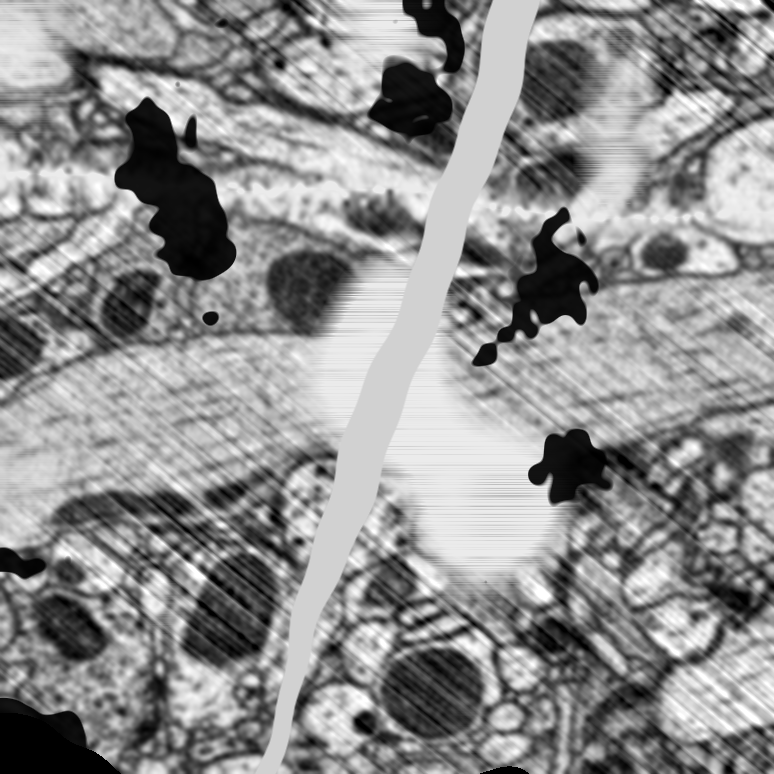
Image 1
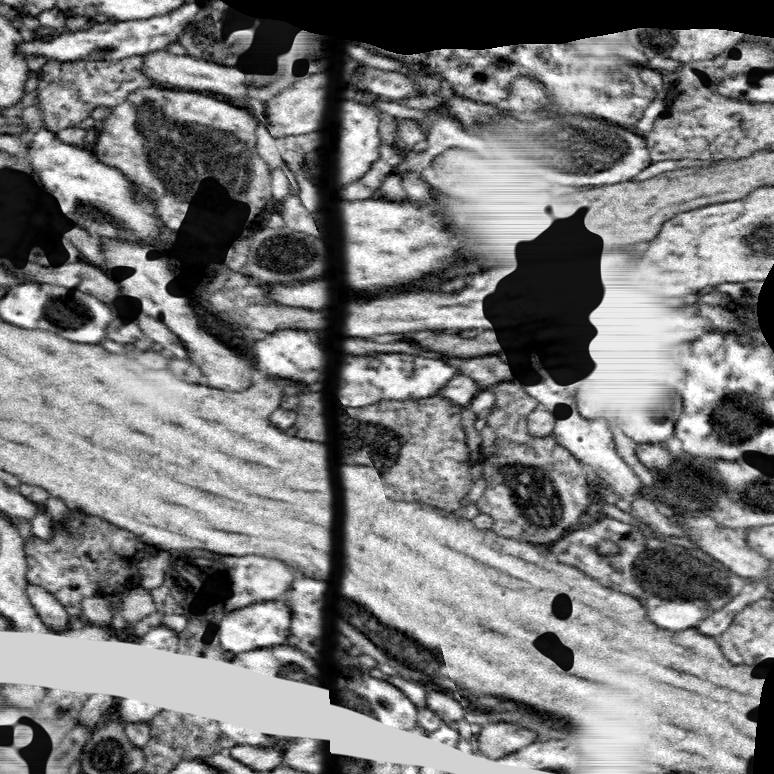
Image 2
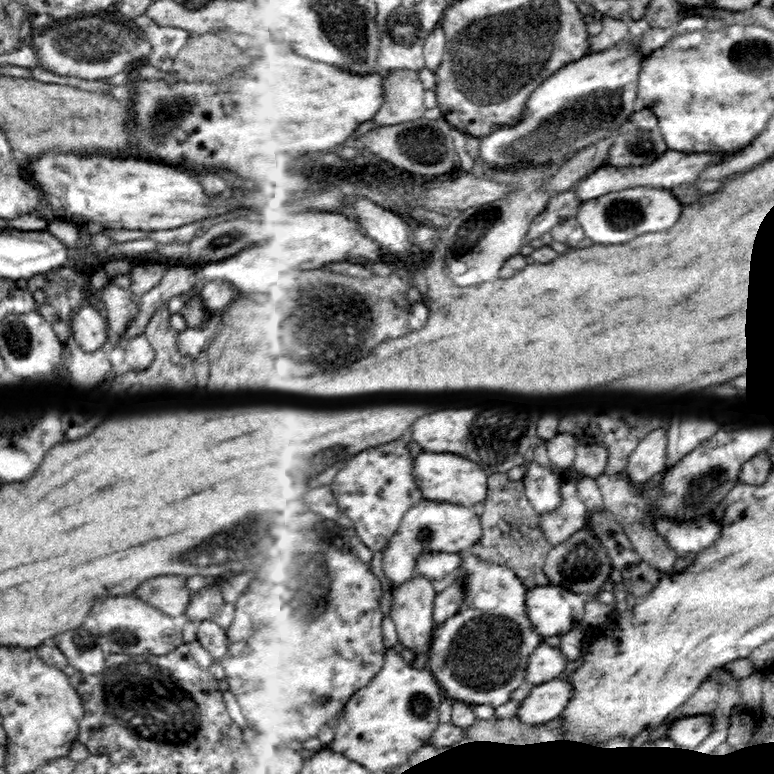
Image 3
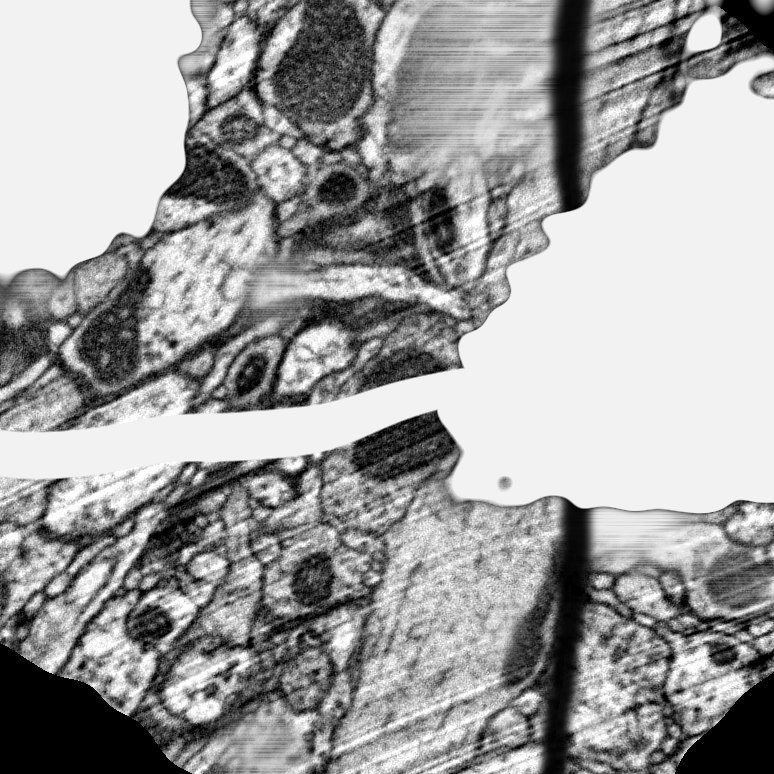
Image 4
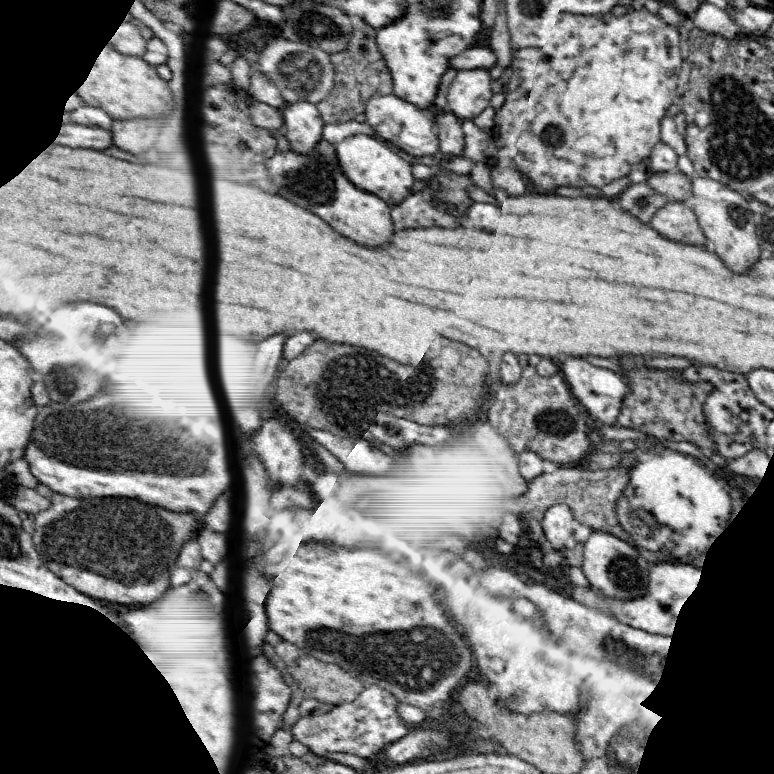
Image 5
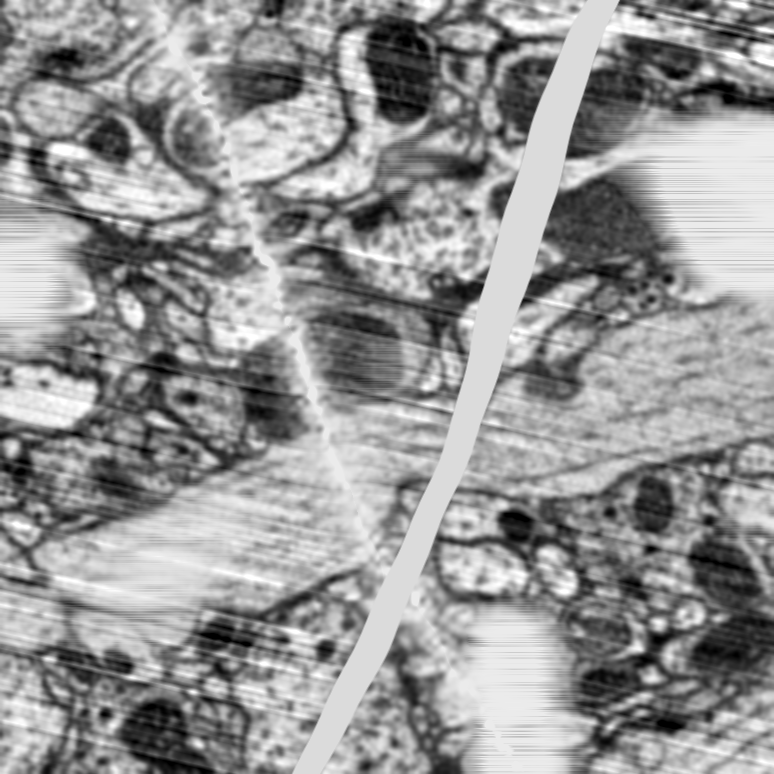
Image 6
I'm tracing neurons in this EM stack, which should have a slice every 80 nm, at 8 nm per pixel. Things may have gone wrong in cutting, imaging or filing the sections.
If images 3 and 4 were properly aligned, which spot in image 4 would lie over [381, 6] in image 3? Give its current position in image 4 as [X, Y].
[205, 134]

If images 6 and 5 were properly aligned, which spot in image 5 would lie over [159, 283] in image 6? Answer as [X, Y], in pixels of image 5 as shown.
[520, 532]

